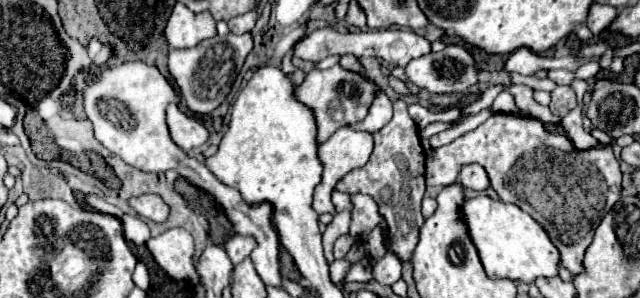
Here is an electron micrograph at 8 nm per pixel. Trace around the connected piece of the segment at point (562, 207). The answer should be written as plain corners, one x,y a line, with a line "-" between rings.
492,113
478,129
428,155
426,185
452,185
460,167
468,163
482,165
498,197
518,205
544,227
570,273
582,271
582,257
596,227
622,191
620,165
608,145
578,151
568,137
550,133
538,119

